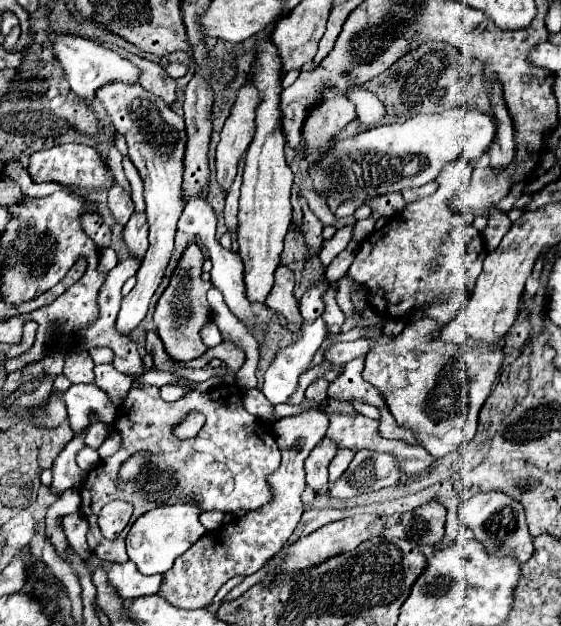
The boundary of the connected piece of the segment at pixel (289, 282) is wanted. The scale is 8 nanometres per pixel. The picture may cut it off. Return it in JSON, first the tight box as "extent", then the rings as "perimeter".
{"extent":[267,265,305,335],"perimeter":[[[279,265],[275,271],[275,285],[267,297],[267,305],[275,309],[279,315],[285,315],[289,319],[289,331],[297,335],[305,321],[299,313],[297,299],[293,297],[293,287],[295,287],[295,281],[293,281],[291,269],[287,269],[285,265]]]}

